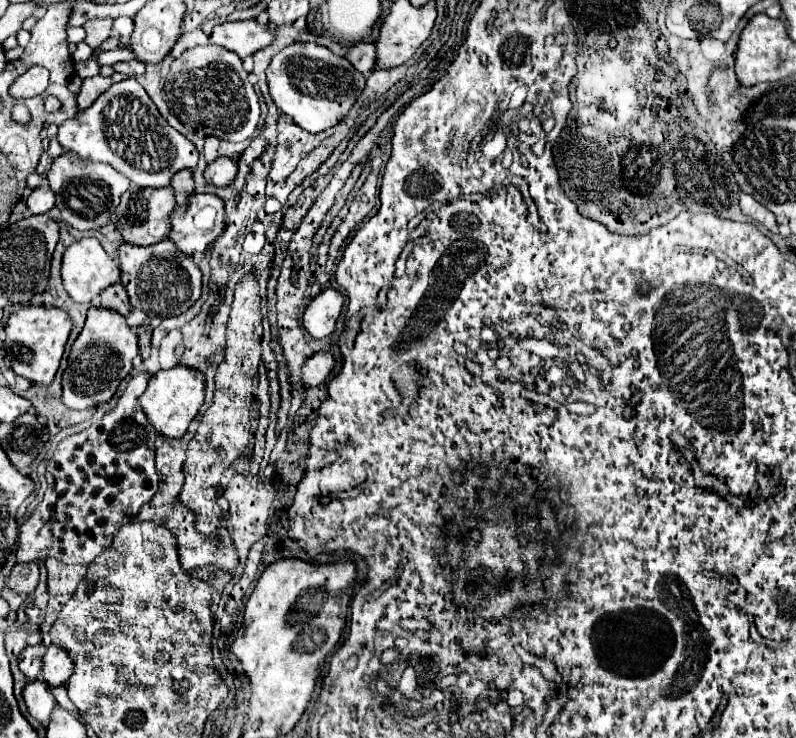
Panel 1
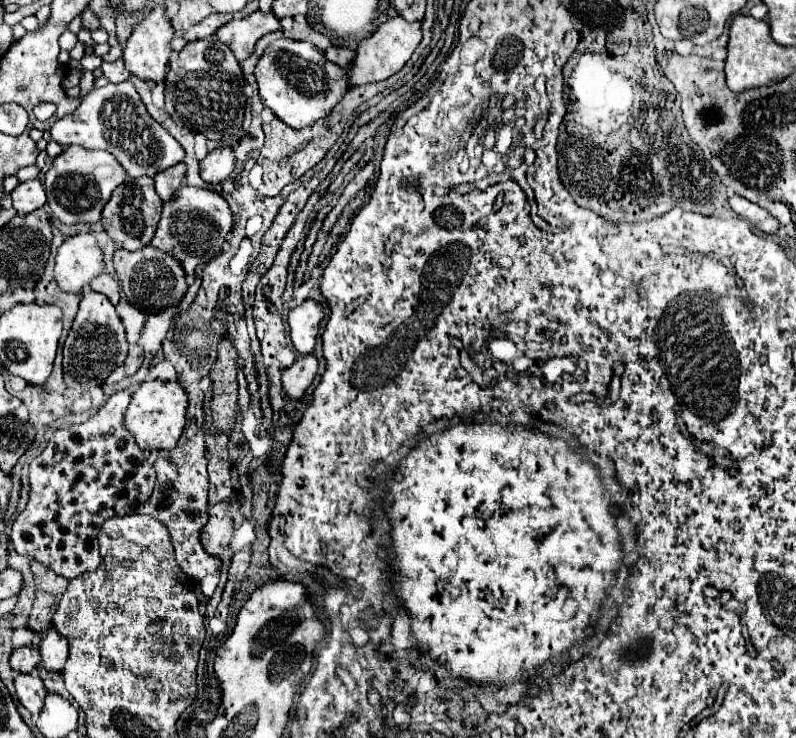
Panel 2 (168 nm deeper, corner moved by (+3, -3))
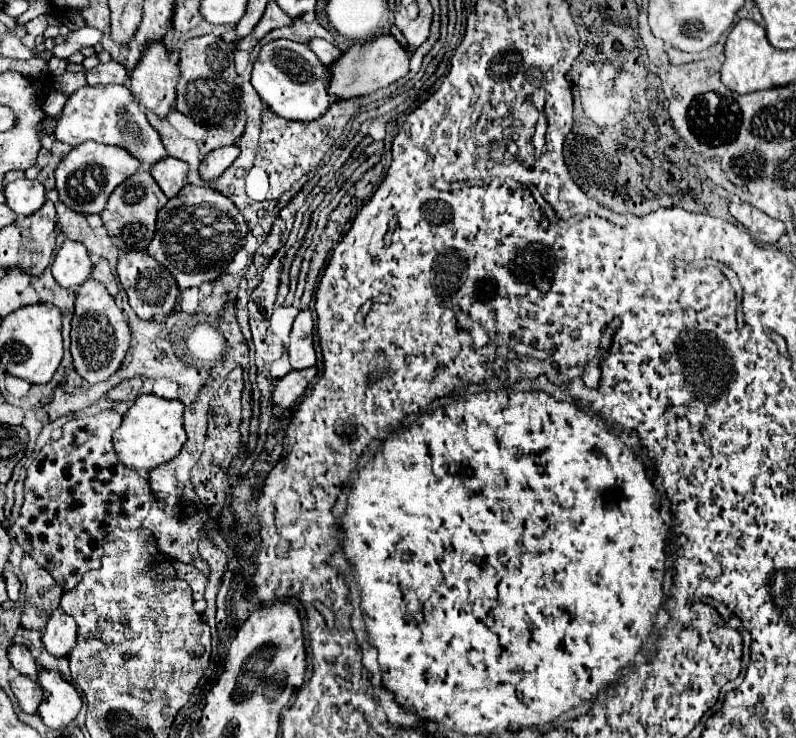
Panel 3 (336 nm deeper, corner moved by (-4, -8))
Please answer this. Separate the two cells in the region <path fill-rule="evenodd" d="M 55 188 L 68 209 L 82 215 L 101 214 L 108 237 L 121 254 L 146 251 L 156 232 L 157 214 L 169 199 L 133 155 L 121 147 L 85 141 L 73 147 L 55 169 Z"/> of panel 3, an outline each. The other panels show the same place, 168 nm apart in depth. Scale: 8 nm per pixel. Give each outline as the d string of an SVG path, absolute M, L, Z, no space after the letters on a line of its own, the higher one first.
M88 140L73 147L68 155L60 160L55 169L55 188L60 195L60 202L68 209L82 213L84 216L102 214L108 204L108 198L117 185L132 177L138 170L141 170L142 166L133 155L121 147Z
M142 166L141 170L132 177L117 185L101 214L101 222L112 244L120 250L121 254L146 251L149 241L152 241L156 232L157 214L168 201L148 167Z

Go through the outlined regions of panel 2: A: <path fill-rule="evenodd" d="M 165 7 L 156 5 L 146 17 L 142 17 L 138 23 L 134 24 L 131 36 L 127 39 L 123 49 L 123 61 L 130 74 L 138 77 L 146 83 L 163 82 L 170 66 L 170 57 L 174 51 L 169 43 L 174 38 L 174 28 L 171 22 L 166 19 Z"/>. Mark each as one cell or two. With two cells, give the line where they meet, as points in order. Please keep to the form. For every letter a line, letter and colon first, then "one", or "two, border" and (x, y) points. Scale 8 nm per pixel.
A: one

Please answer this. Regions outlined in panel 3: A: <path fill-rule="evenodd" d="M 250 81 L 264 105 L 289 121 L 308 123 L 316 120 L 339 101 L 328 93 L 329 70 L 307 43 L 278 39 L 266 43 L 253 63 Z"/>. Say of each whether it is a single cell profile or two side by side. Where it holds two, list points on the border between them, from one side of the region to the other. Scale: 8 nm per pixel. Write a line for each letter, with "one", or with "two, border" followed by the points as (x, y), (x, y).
A: one

